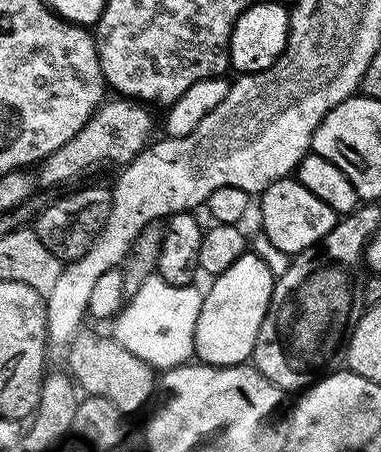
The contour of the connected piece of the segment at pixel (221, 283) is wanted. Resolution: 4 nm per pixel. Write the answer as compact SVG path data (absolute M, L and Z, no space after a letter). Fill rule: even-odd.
M244 253L241 257L237 257L237 261L233 261L233 265L229 265L229 269L225 269L220 275L214 276L210 280L211 288L203 291L203 304L201 305L201 313L197 313L197 329L195 330L195 354L194 358L200 363L208 363L214 367L238 367L246 364L248 360L254 356L255 346L257 345L257 333L261 329L261 321L265 321L265 313L271 304L271 294L275 288L276 272L271 272L271 267L259 255L251 255L252 253Z

